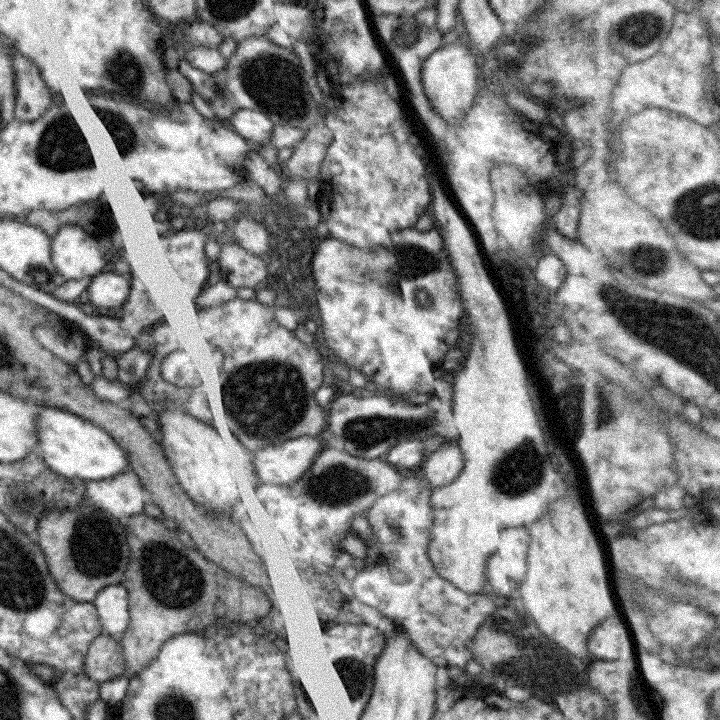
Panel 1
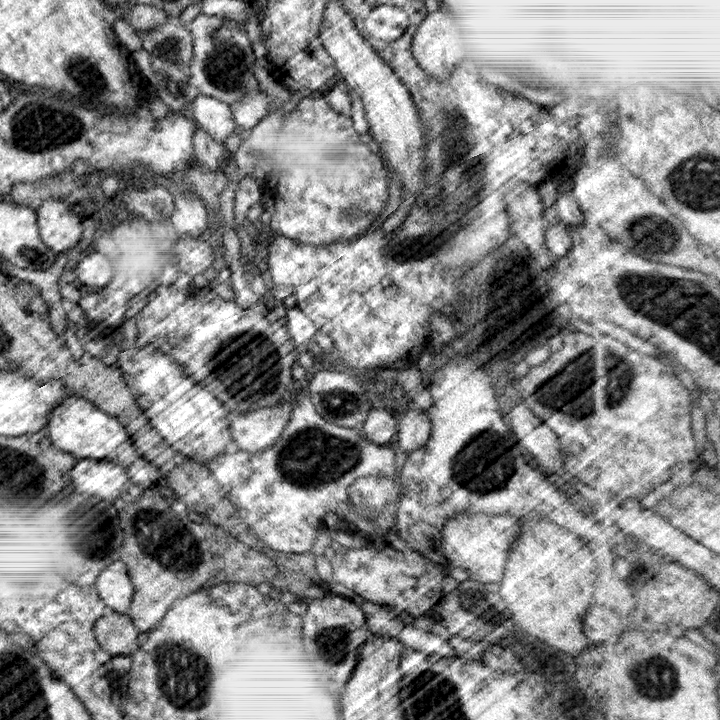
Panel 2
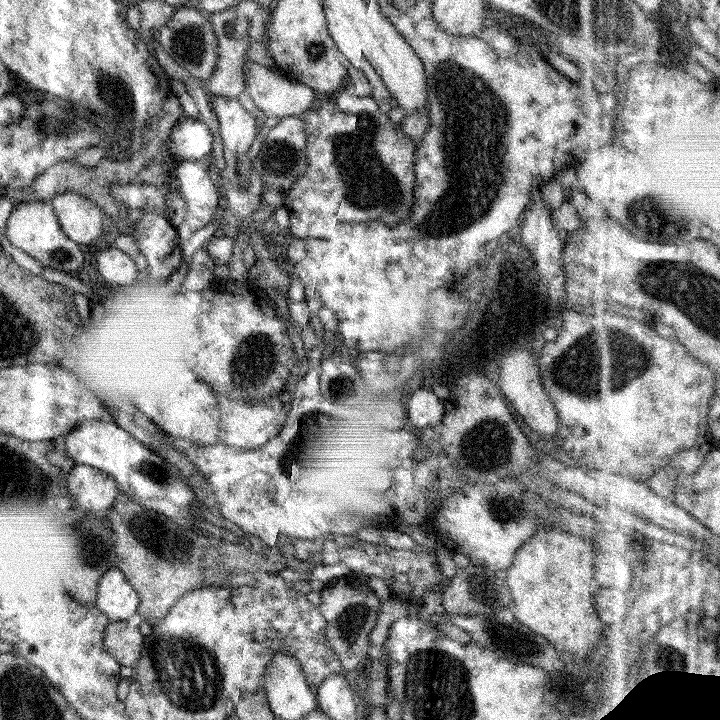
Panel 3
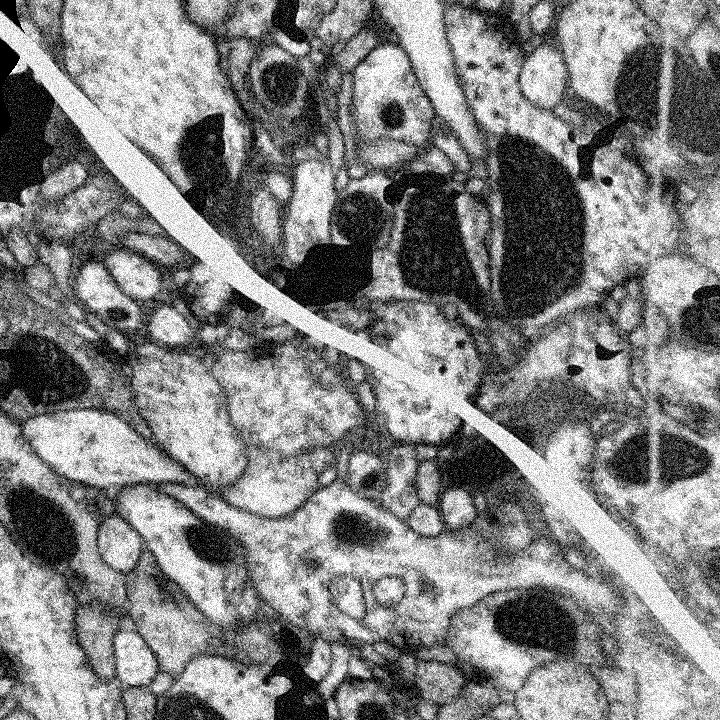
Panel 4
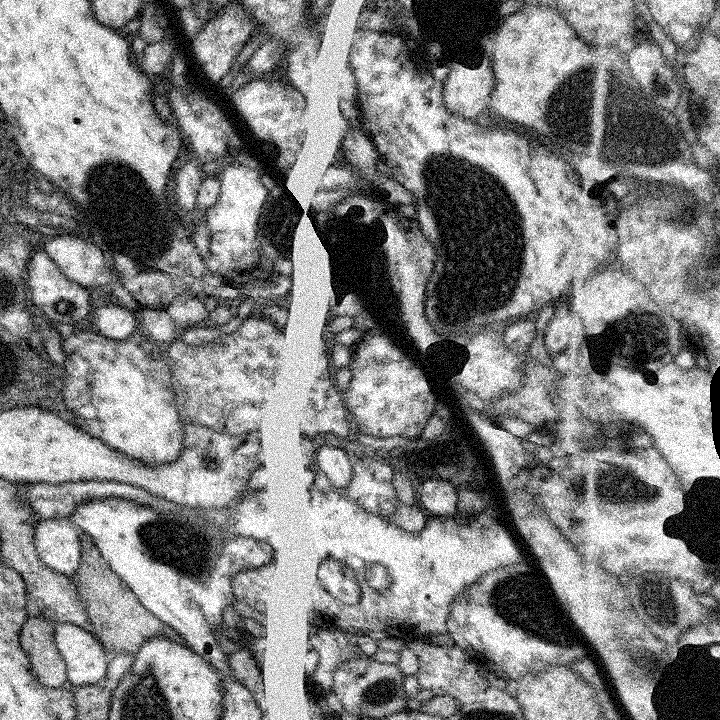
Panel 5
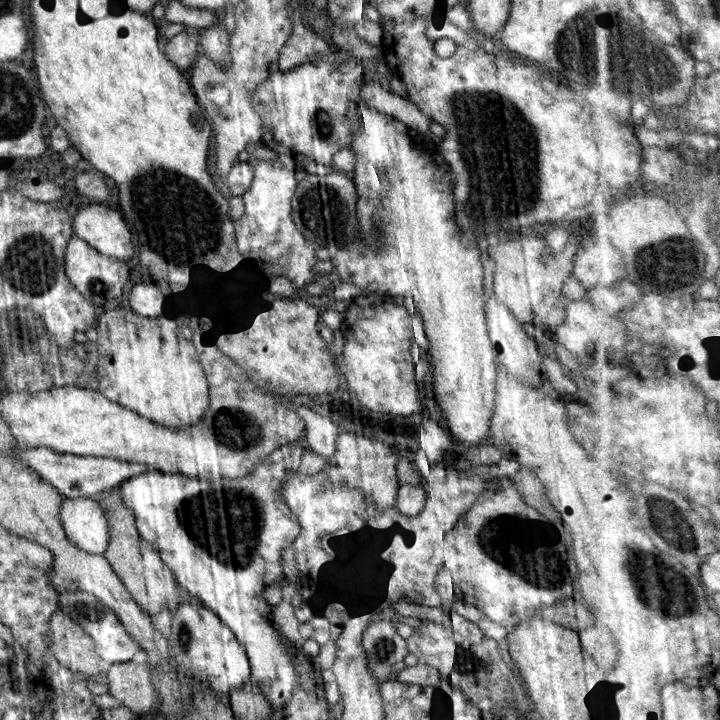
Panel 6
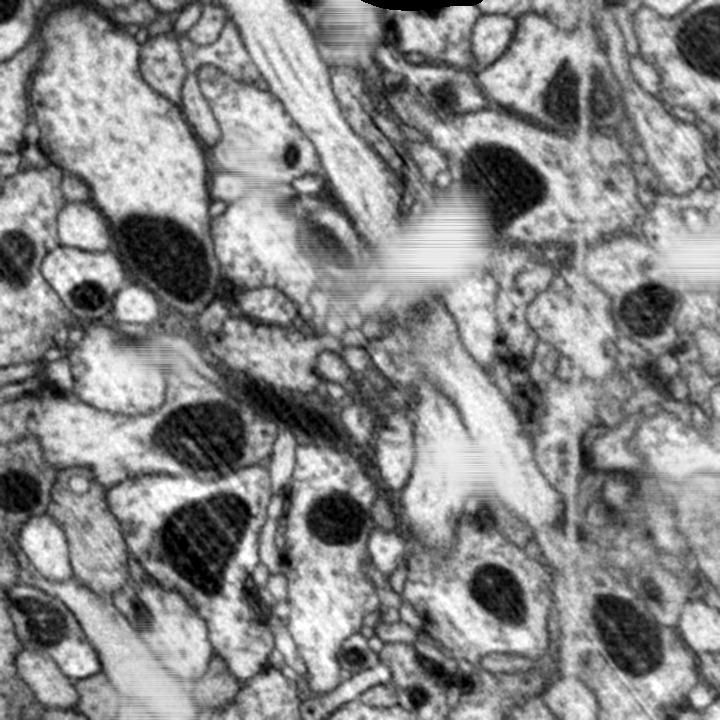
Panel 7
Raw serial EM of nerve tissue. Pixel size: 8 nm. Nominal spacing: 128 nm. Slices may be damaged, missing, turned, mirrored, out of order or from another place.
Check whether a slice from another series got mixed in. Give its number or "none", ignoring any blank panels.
none

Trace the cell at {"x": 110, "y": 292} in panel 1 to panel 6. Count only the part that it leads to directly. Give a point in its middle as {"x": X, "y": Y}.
{"x": 145, "y": 297}

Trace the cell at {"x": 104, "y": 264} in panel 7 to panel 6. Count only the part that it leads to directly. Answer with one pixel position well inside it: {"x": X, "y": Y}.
{"x": 101, "y": 279}

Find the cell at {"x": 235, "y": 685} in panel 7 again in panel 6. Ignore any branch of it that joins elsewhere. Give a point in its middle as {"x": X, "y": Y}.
{"x": 248, "y": 703}

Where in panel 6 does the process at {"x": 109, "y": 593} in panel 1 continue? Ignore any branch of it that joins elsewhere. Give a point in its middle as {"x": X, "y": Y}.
{"x": 115, "y": 646}

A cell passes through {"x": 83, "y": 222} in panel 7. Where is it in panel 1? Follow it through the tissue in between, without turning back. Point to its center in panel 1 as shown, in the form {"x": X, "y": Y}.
{"x": 76, "y": 254}

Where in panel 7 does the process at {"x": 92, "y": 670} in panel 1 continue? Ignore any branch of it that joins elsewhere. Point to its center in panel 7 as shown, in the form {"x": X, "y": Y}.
{"x": 98, "y": 701}

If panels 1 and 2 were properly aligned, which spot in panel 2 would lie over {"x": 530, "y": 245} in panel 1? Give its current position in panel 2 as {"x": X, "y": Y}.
{"x": 530, "y": 218}

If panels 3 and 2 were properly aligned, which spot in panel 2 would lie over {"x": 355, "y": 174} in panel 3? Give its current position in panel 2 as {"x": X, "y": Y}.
{"x": 337, "y": 198}

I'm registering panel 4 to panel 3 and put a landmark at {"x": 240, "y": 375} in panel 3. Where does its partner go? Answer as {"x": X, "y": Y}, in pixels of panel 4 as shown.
{"x": 278, "y": 443}

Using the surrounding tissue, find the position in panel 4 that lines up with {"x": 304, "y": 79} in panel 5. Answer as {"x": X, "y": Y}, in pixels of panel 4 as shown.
{"x": 423, "y": 53}

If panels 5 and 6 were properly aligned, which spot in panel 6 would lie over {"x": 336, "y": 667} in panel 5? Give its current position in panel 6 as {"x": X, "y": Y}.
{"x": 328, "y": 634}

